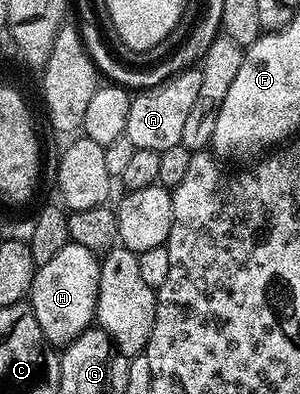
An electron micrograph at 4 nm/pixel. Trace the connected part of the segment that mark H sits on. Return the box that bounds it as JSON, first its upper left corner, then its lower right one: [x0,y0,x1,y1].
[30,241,100,347]

